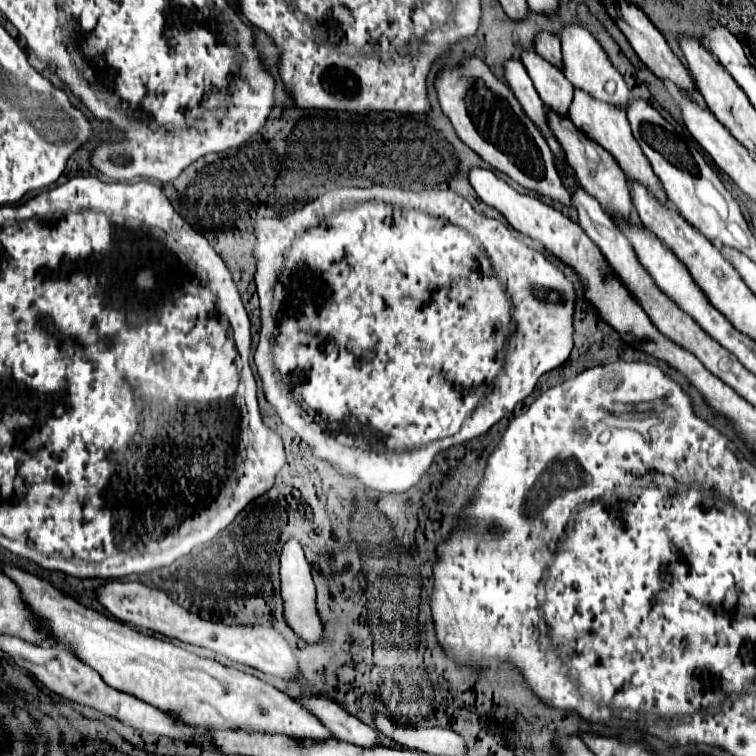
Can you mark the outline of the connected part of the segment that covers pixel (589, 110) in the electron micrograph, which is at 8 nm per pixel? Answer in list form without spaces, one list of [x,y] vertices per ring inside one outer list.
[[[575,89],[575,97],[573,97],[573,103],[569,107],[569,119],[573,121],[573,125],[581,133],[585,133],[589,139],[593,139],[597,145],[601,145],[603,149],[607,149],[615,157],[617,165],[623,169],[623,173],[625,173],[627,179],[645,185],[659,203],[667,201],[667,195],[665,195],[665,191],[663,191],[657,175],[653,173],[649,159],[645,157],[645,153],[641,151],[639,143],[635,141],[635,137],[631,133],[631,127],[629,127],[629,121],[627,121],[627,115],[621,109],[617,109],[617,107],[613,107],[609,103],[601,103],[601,101],[585,95],[585,91]]]

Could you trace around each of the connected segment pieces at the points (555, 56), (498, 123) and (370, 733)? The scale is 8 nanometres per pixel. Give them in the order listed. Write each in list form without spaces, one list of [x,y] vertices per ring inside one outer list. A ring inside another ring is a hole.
[[[541,33],[535,39],[535,49],[537,53],[549,61],[551,65],[555,65],[557,69],[563,69],[563,55],[561,55],[561,41],[555,35],[549,33]]]
[[[471,57],[463,61],[461,67],[443,69],[435,87],[441,109],[451,119],[459,139],[483,161],[529,191],[559,201],[565,207],[571,205],[569,191],[553,167],[553,153],[545,147],[545,139],[541,139],[537,127],[525,119],[525,113],[507,83],[501,83],[493,73],[489,73],[481,59]]]
[[[299,697],[295,699],[297,703],[301,703],[311,715],[315,715],[321,723],[325,723],[325,727],[337,737],[337,739],[345,739],[349,743],[355,745],[381,745],[379,741],[379,733],[361,723],[355,715],[351,715],[349,711],[345,711],[339,703],[331,701],[331,699],[321,699],[321,697]]]

